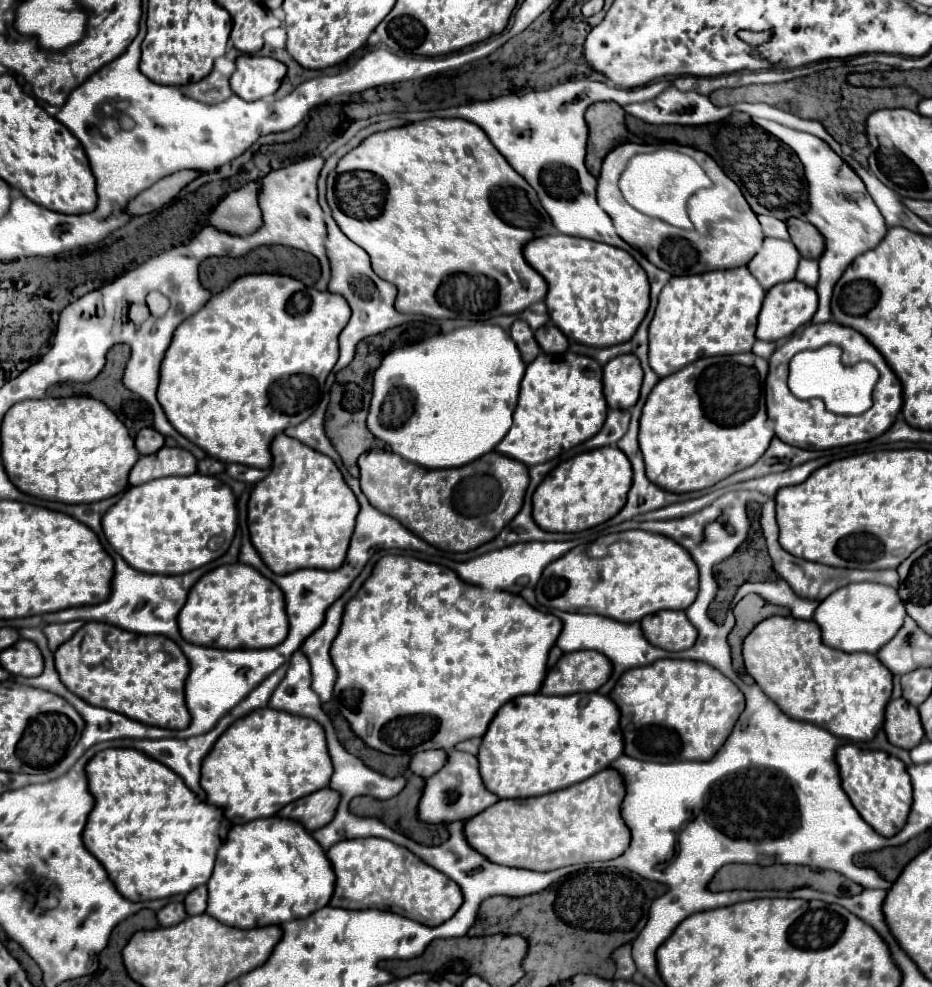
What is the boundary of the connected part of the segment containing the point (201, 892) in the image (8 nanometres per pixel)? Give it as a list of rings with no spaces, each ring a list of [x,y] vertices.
[[[206,886],[194,888],[194,892],[188,892],[186,898],[184,898],[186,912],[188,912],[190,916],[194,916],[194,914],[204,914],[204,912],[206,912],[206,900],[208,900],[208,890],[206,890]]]

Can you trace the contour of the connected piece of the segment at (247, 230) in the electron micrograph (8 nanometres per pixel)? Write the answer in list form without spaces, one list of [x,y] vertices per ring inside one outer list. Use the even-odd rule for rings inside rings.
[[[250,182],[240,190],[230,192],[210,214],[208,224],[230,234],[252,234],[262,226],[262,212],[258,208],[258,182]]]

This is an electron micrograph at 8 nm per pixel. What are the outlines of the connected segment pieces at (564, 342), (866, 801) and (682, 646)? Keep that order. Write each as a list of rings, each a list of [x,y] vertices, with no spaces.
[[[552,322],[538,328],[534,332],[534,336],[536,336],[542,352],[546,352],[546,354],[562,354],[568,350],[568,338]]]
[[[842,744],[836,750],[836,764],[842,788],[858,814],[882,836],[894,836],[906,824],[912,806],[912,784],[904,762],[884,750],[862,750],[854,744]]]
[[[660,610],[656,614],[644,616],[640,620],[640,626],[646,640],[652,646],[658,646],[668,652],[688,650],[698,638],[696,628],[692,626],[692,622],[686,618],[682,610],[680,612]]]

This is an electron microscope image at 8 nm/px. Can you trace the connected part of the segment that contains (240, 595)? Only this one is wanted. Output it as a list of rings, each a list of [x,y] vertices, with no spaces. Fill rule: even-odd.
[[[226,564],[220,566],[208,574],[204,574],[194,588],[188,592],[188,600],[182,606],[178,614],[178,628],[182,638],[186,642],[198,644],[198,646],[214,646],[214,648],[272,648],[278,646],[288,636],[288,616],[284,610],[284,596],[278,590],[278,586],[264,578],[256,568],[250,568],[248,564]]]

